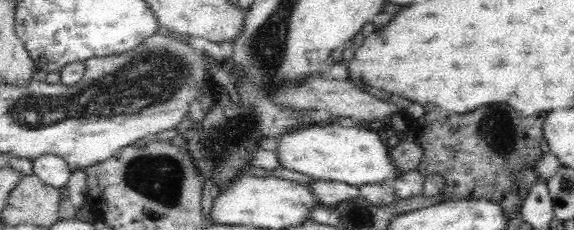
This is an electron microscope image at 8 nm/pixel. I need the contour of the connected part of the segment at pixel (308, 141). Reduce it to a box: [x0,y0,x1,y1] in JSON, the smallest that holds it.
[274,125,400,186]

